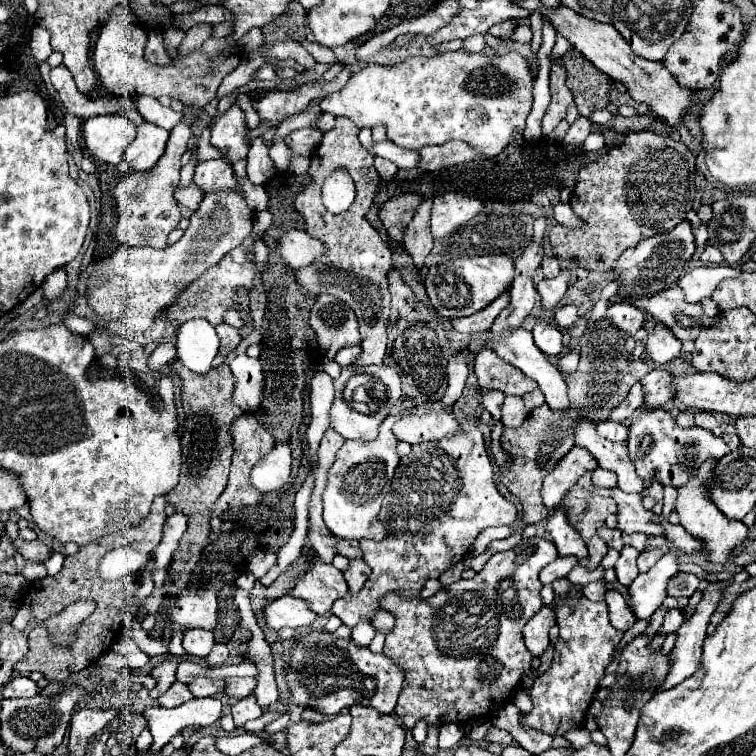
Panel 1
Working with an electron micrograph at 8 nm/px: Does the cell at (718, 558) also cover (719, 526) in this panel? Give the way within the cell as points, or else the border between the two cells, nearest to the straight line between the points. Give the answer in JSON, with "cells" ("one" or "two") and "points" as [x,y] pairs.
{"cells":"one","points":[[718,542]]}

